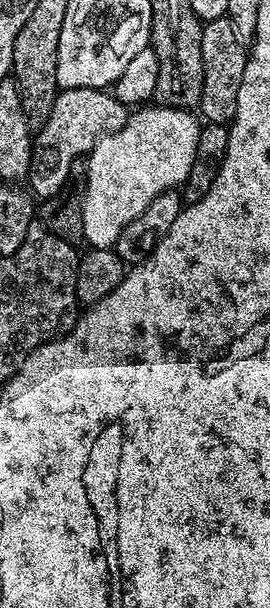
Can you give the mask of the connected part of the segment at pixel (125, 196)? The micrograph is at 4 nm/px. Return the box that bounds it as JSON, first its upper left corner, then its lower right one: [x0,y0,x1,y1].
[82,105,201,248]

